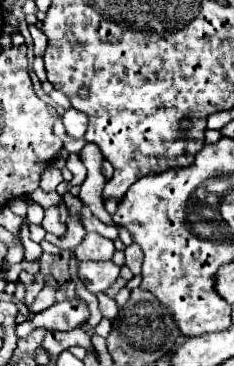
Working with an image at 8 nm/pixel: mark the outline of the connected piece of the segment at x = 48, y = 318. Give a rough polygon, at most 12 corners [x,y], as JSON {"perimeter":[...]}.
{"perimeter":[[65,298],[17,326],[67,332],[83,326],[91,312],[81,298]]}

